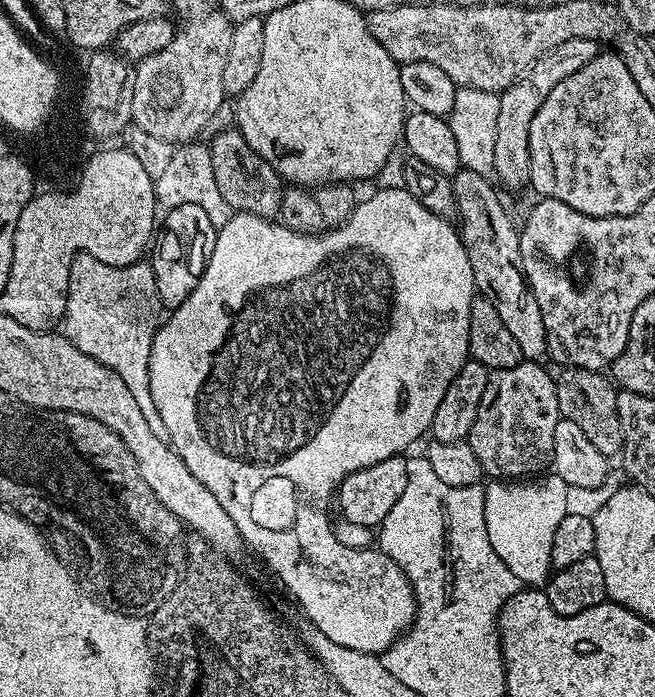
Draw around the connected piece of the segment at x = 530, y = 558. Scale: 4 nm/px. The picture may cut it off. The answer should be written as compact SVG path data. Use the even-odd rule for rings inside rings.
M548 472L519 481L492 480L484 488L483 517L490 546L521 585L543 587L551 577L553 542L566 510L569 486Z

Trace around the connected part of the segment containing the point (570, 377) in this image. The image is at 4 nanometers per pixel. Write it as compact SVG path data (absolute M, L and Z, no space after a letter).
M565 367L561 376L555 377L558 394L558 410L561 417L577 424L582 434L602 455L612 458L624 447L622 422L618 418L617 389L613 381L604 372L591 372L581 368Z

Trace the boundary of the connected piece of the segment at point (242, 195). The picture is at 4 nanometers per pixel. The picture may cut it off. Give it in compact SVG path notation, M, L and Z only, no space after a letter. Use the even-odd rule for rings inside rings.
M235 127L215 133L211 139L207 147L214 166L215 181L218 182L219 193L226 198L233 213L249 212L264 220L279 217L286 184L272 169L270 162L259 156Z

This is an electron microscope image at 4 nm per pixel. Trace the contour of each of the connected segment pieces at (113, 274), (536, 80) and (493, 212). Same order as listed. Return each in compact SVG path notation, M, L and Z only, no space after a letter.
M80 252L72 260L68 296L62 305L63 336L71 344L78 346L82 354L90 354L90 358L102 362L111 372L118 374L122 382L126 382L126 390L134 394L134 402L138 402L138 410L142 410L146 423L164 438L167 437L168 431L162 423L162 414L158 414L158 406L154 406L154 398L150 398L150 354L156 330L162 323L160 312L162 313L162 305L151 263L137 262L121 268L106 266L106 262L98 262L98 258L91 256L89 252Z
M570 38L570 42L562 42L559 46L554 46L554 50L542 54L542 58L538 58L531 64L505 92L499 93L498 139L494 142L494 166L496 167L494 176L501 185L504 183L508 188L520 188L523 184L525 187L529 183L530 122L534 122L534 114L538 114L538 106L546 102L550 90L554 90L558 82L570 78L574 70L582 70L582 66L586 66L586 62L600 55L601 51L601 45L595 40Z
M461 167L452 177L456 212L460 216L460 241L466 250L466 258L470 258L470 270L474 270L477 293L485 296L490 306L498 310L506 330L510 330L514 342L518 342L521 357L528 362L544 362L549 359L548 331L542 322L542 310L538 310L538 302L524 277L520 228L504 209L495 187L497 185L485 173L466 167Z

